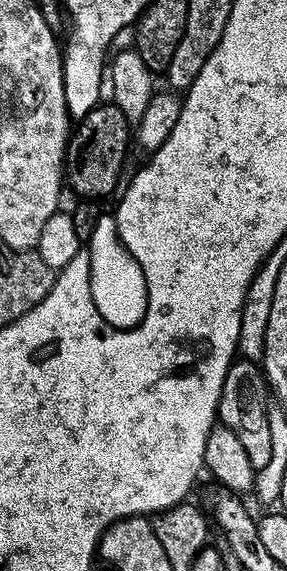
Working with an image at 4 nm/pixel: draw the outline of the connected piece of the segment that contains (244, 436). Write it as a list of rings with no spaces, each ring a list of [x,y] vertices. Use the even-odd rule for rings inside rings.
[[[244,358],[234,359],[233,364],[227,370],[227,378],[223,382],[221,401],[217,404],[217,414],[220,423],[235,432],[244,447],[248,461],[255,469],[267,466],[267,462],[271,462],[270,407],[271,392],[267,387],[262,369],[254,361]]]

